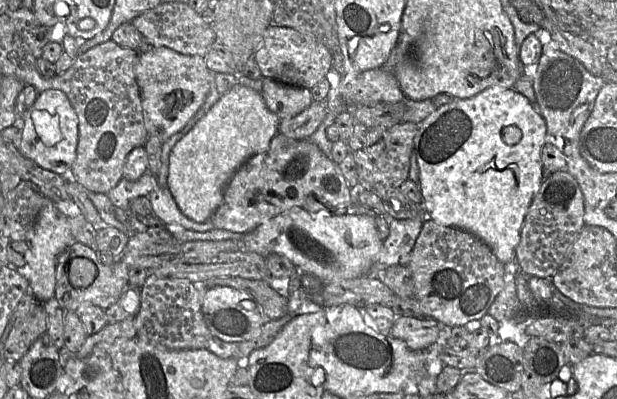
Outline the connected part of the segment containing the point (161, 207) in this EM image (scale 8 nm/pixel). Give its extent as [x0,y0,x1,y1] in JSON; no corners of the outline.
[148,186,214,232]

